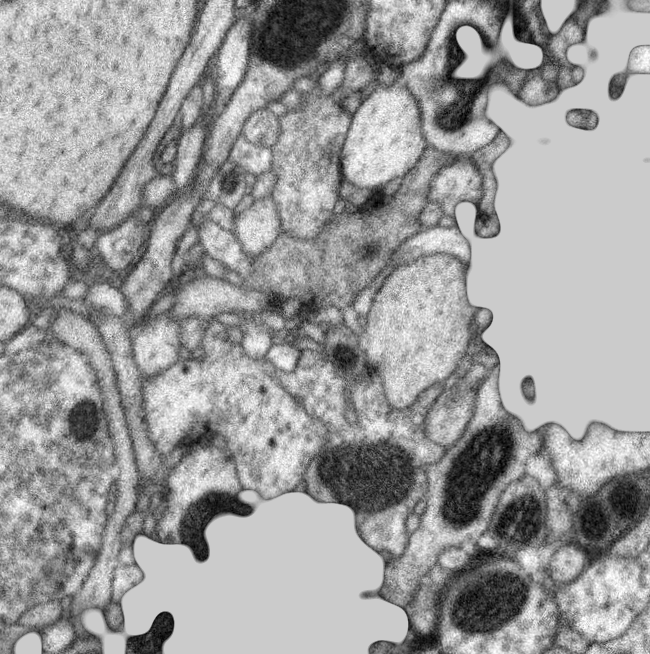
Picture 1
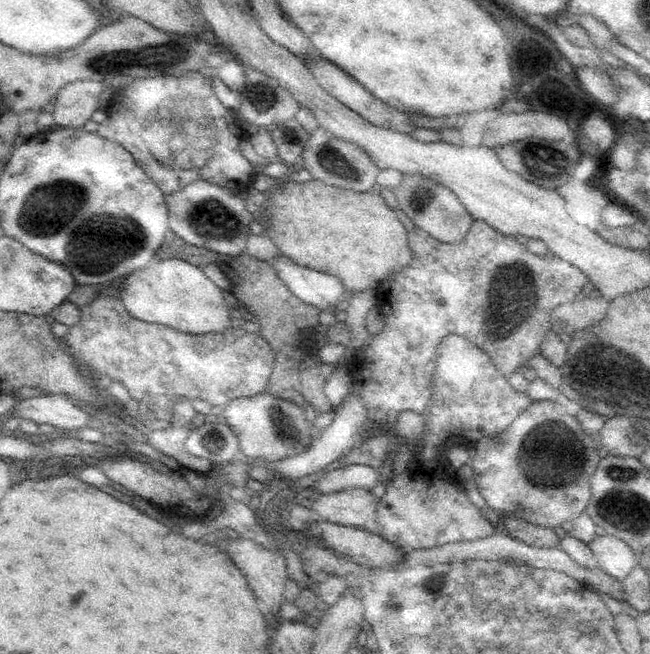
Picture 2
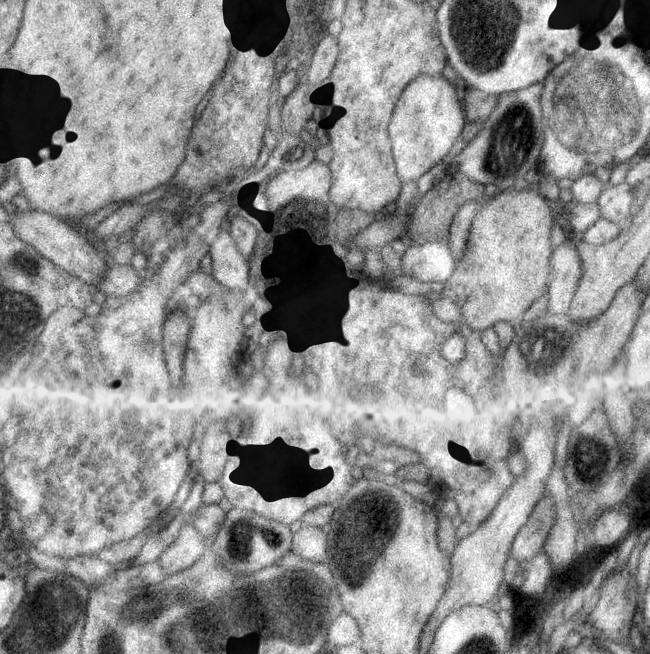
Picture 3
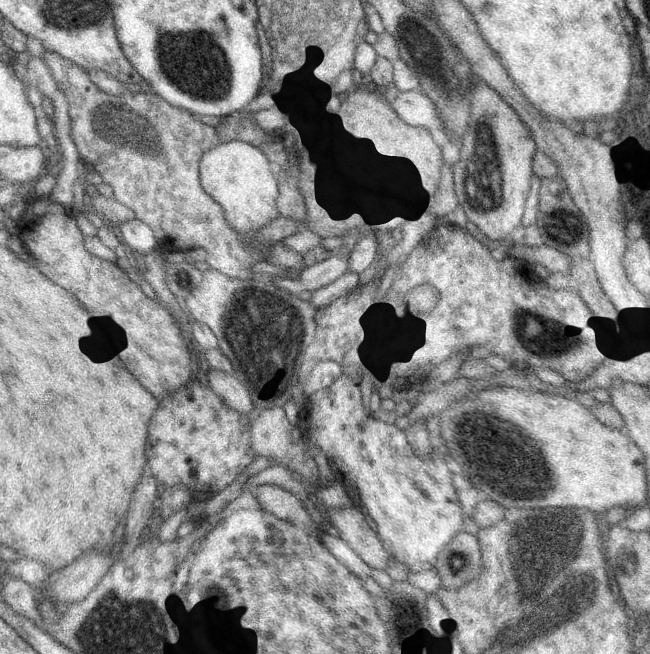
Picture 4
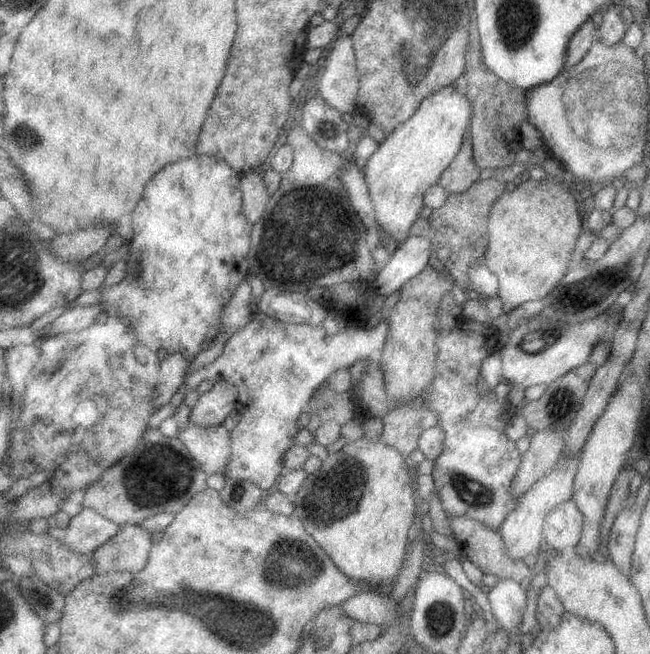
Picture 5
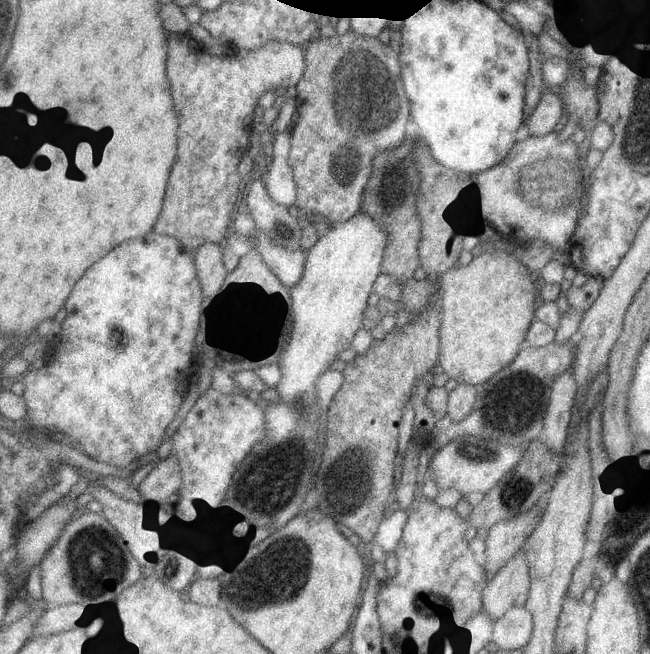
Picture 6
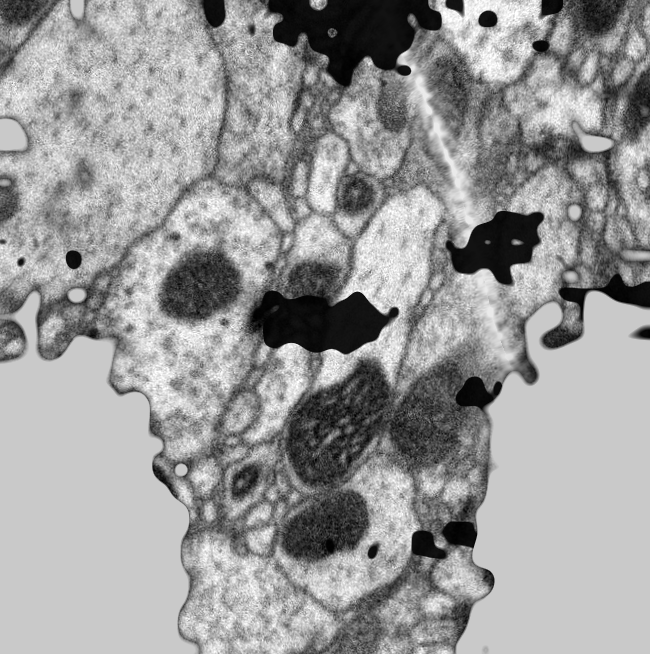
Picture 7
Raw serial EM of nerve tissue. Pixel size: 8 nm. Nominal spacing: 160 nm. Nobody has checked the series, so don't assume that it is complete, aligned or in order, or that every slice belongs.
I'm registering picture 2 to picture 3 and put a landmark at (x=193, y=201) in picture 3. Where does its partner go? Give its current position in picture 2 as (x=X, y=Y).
(x=268, y=532)

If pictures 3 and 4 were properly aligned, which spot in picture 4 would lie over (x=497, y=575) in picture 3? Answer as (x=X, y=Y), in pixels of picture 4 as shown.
(x=645, y=389)

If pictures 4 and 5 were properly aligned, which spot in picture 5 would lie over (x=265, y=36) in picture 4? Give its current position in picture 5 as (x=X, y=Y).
(x=569, y=68)

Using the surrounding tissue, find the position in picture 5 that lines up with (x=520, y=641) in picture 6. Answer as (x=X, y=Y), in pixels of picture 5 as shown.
(x=572, y=545)

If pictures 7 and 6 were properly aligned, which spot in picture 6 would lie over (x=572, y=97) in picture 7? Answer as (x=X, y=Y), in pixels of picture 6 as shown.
(x=535, y=181)

